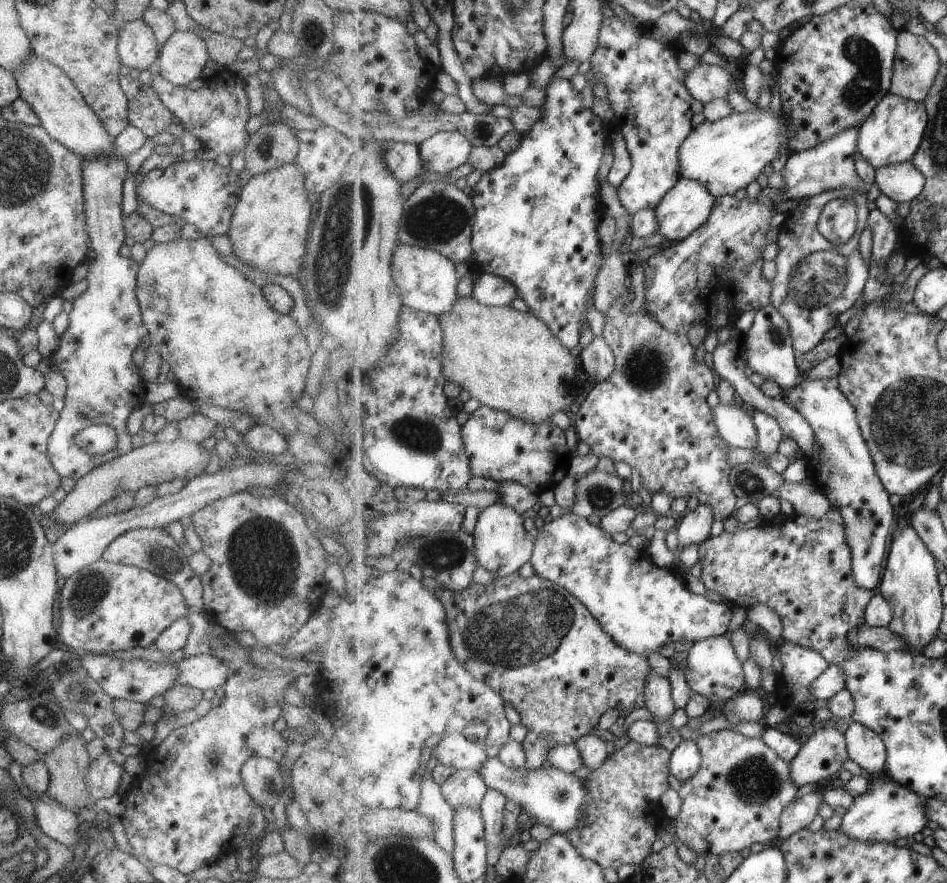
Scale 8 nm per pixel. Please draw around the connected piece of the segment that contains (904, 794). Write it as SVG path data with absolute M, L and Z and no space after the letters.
M884 775L884 778L871 778L870 786L870 792L858 796L854 806L843 816L840 829L846 836L862 842L896 842L900 838L911 839L926 828L930 822L930 810L926 808L922 794L914 792L910 786L903 785L888 775Z

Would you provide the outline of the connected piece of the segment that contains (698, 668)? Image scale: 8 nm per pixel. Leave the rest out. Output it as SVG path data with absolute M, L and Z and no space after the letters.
M720 635L698 641L688 653L688 665L685 669L687 670L690 686L693 692L710 698L714 705L725 700L732 700L732 698L748 689L744 662L740 660L738 650L736 650L734 642L728 636Z

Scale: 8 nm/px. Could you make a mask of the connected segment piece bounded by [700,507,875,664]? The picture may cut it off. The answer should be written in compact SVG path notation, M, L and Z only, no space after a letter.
M833 507L824 518L815 518L800 514L795 509L780 524L774 524L771 519L752 529L712 535L701 545L700 559L704 562L702 581L708 591L719 592L731 604L746 610L756 604L768 604L770 608L778 610L786 622L786 629L782 633L784 640L818 650L836 664L856 656L856 650L862 648L854 646L849 636L853 628L867 624L866 610L874 600L875 592L862 588L856 582L853 550L848 542L848 528L841 510Z

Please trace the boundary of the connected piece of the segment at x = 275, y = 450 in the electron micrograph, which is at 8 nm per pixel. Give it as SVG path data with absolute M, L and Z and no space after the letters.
M255 424L246 434L241 436L242 441L251 450L268 456L284 454L288 450L286 437L266 424Z

